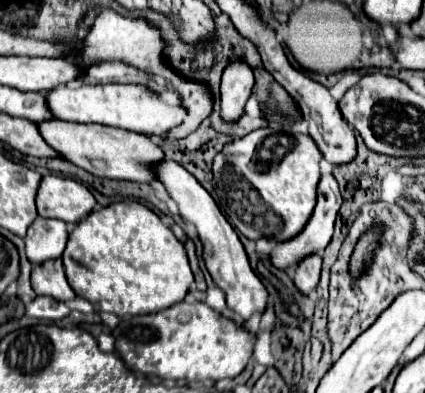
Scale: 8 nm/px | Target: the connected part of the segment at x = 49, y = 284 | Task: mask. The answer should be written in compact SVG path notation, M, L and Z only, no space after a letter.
M48 260L40 266L34 266L32 270L32 288L40 296L56 298L58 302L68 302L76 294L72 288L68 288L68 280L62 268L62 260Z

